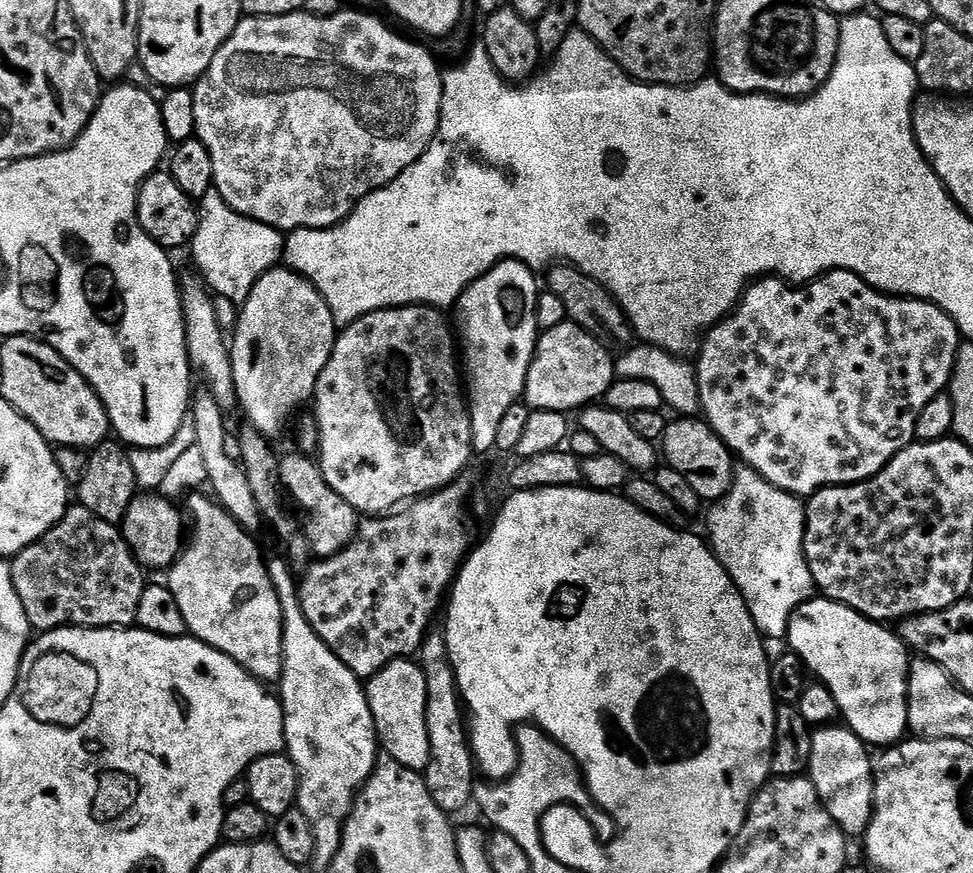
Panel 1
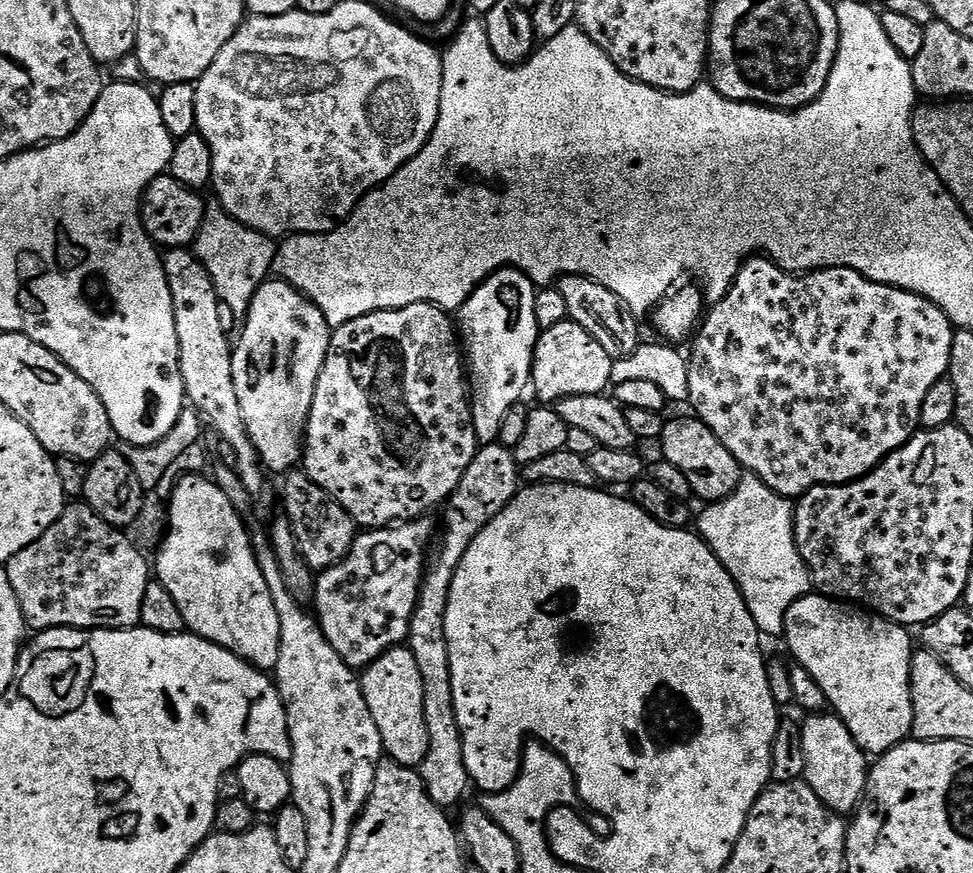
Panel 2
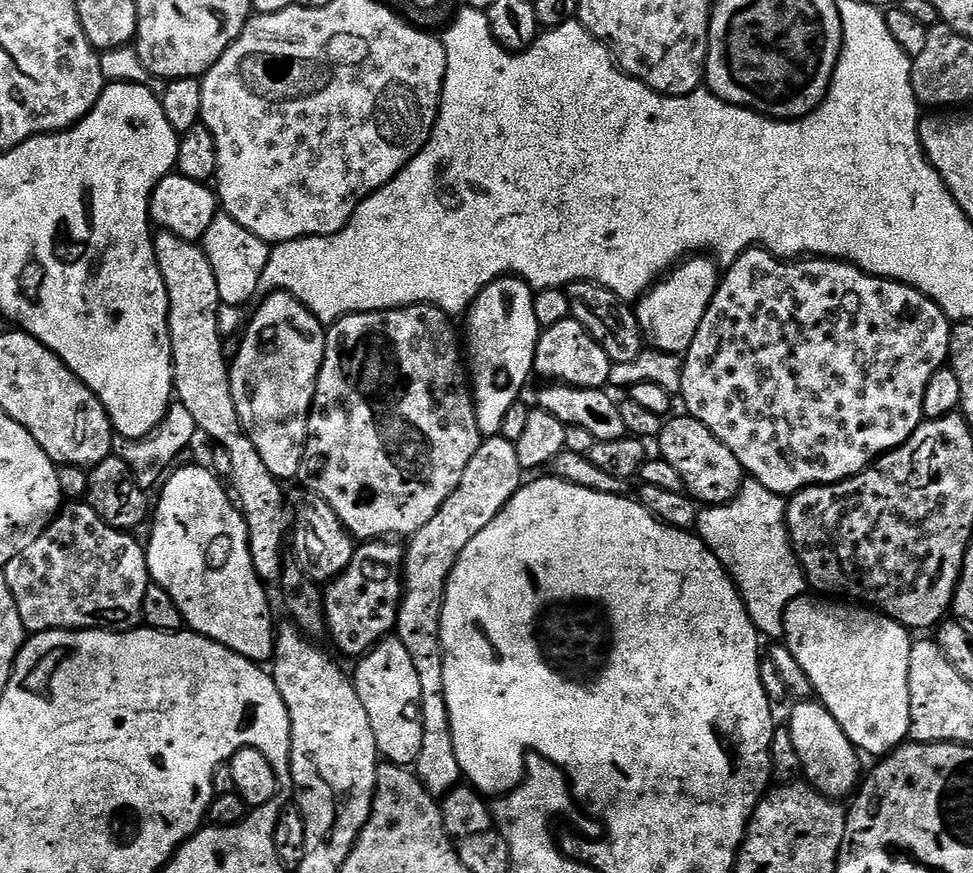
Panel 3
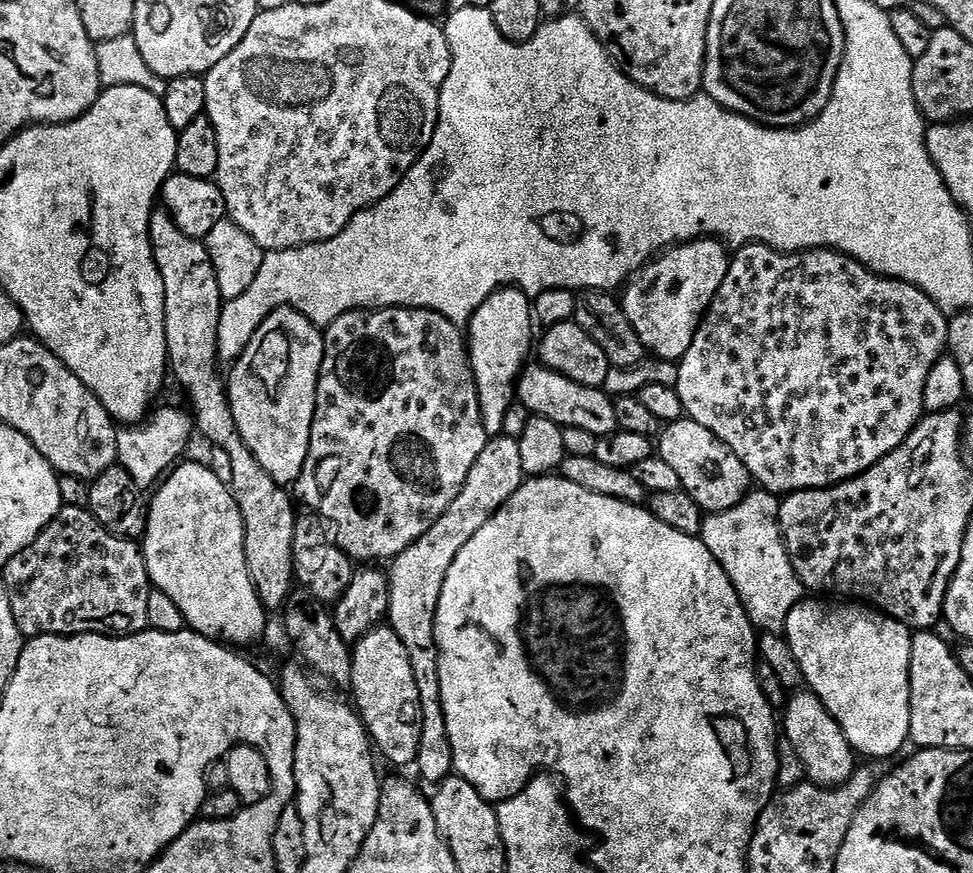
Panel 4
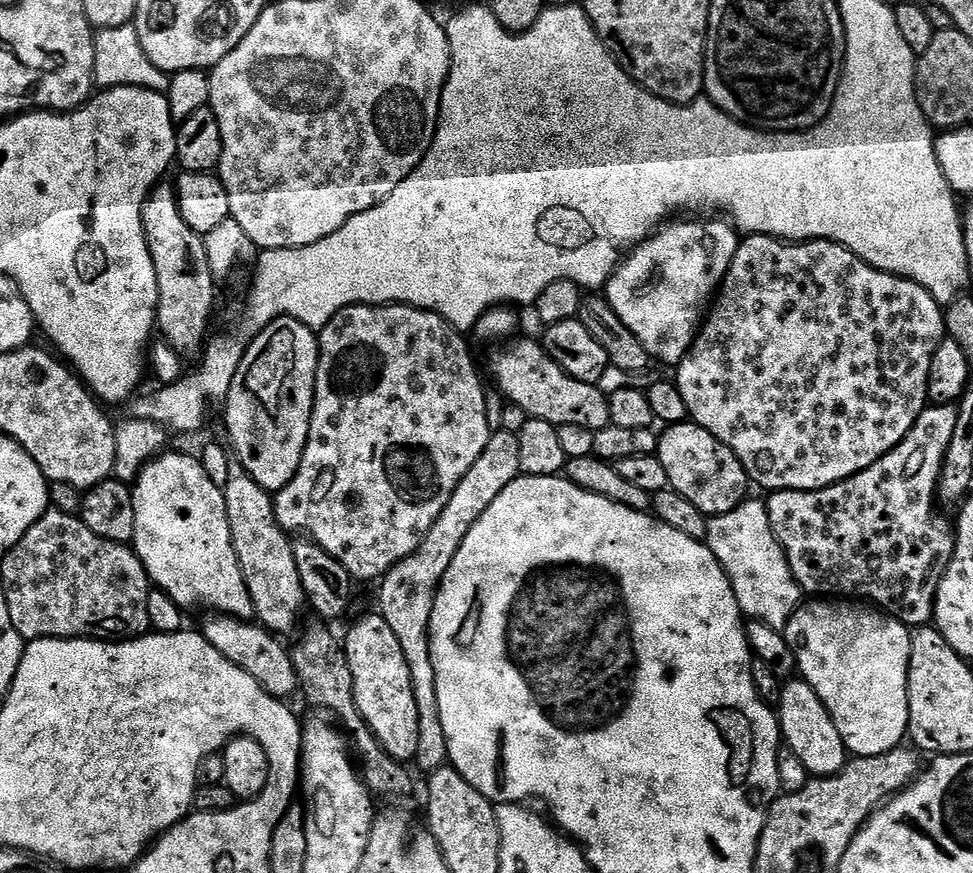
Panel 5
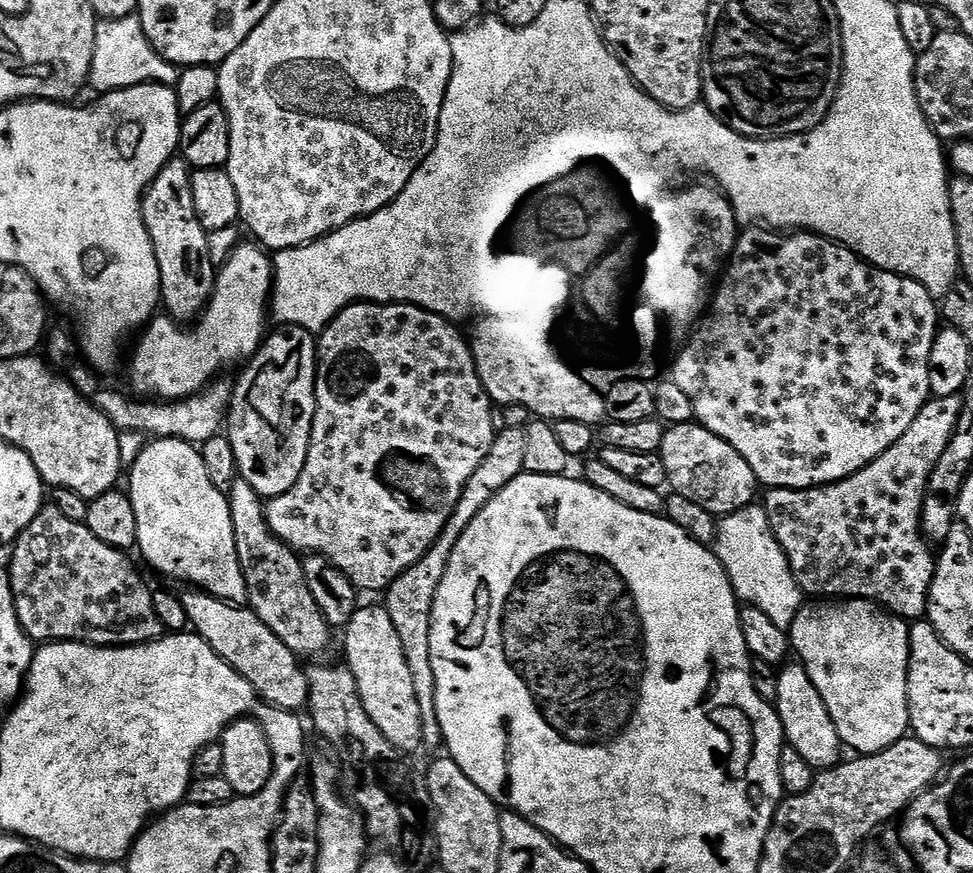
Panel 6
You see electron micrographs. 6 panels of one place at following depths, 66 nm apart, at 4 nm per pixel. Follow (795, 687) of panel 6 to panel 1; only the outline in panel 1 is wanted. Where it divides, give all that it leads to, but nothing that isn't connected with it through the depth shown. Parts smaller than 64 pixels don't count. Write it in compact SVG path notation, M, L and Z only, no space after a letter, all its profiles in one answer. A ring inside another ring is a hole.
M820 726L812 733L810 762L806 773L818 798L844 831L845 837L863 837L872 817L874 798L874 760L868 757L869 745L859 740L847 726Z

